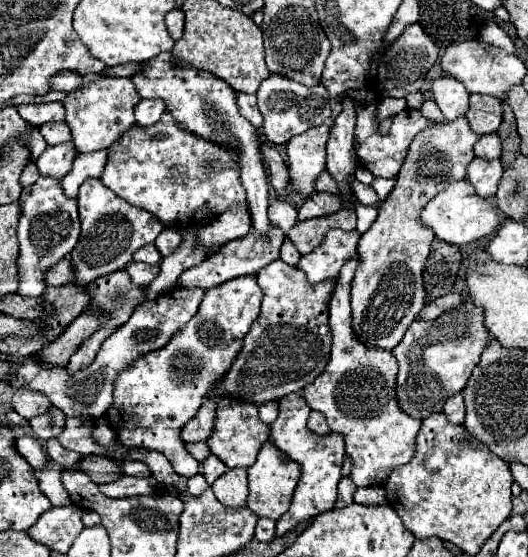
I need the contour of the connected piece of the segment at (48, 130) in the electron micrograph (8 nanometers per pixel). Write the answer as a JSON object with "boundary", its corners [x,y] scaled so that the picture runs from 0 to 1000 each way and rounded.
{"boundary":[[[81,221],[78,224],[78,242],[85,246],[89,260],[108,260],[116,253],[131,253],[134,250],[127,221]]]}

